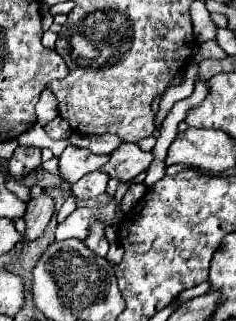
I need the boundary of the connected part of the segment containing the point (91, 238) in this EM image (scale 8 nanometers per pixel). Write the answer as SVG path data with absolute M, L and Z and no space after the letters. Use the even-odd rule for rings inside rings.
M92 220L90 222L90 232L88 232L88 238L84 240L84 244L90 248L90 250L94 250L98 256L106 256L106 252L108 252L108 240L106 240L106 236L104 236L104 230L106 230L106 222L102 222L102 220Z

